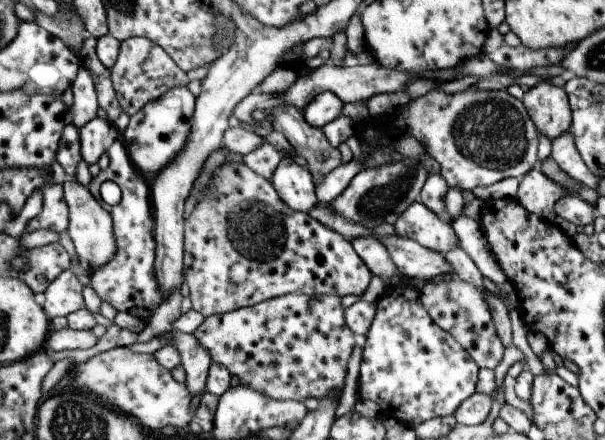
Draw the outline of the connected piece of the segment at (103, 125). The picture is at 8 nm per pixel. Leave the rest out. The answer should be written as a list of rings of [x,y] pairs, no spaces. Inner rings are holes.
[[[96,117],[82,126],[82,128],[79,128],[82,160],[88,165],[97,164],[98,160],[106,152],[104,139],[112,126],[113,124],[108,120]]]

